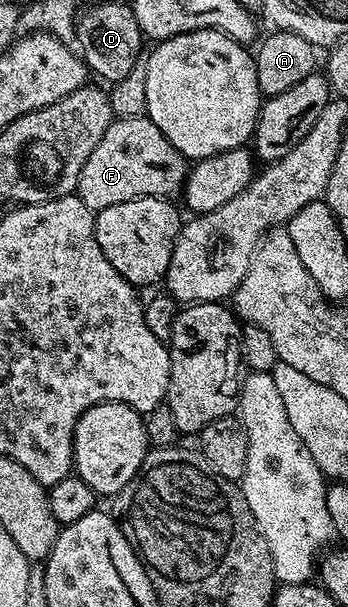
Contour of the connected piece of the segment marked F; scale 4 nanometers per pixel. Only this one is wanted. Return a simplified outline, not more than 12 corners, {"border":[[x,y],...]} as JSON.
{"border":[[150,117],[112,120],[85,159],[92,211],[171,199],[188,158]]}

